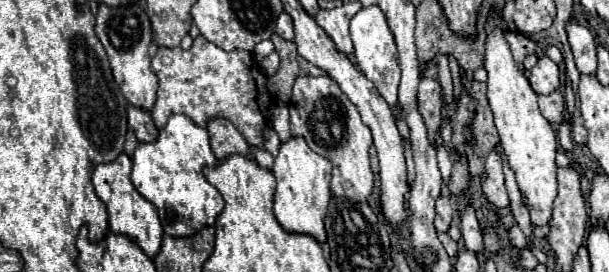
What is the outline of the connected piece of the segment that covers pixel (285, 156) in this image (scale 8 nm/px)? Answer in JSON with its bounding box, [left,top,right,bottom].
[272,136,332,242]

